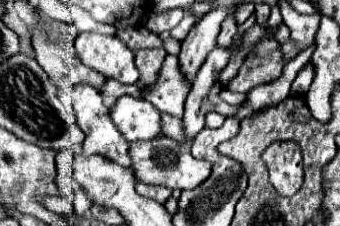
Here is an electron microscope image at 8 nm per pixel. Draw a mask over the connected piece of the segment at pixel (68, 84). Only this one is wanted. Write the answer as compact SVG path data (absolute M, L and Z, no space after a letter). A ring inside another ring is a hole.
M54 21L52 29L60 31L60 41L58 43L50 43L38 31L34 33L32 47L34 47L34 53L36 53L38 65L44 67L48 77L64 93L70 93L78 83L90 83L90 85L94 85L100 91L102 83L106 81L106 77L96 73L96 71L90 71L78 59L78 53L74 51L74 39L78 35L76 27L72 27L70 23ZM66 39L68 39L68 51L66 51Z

